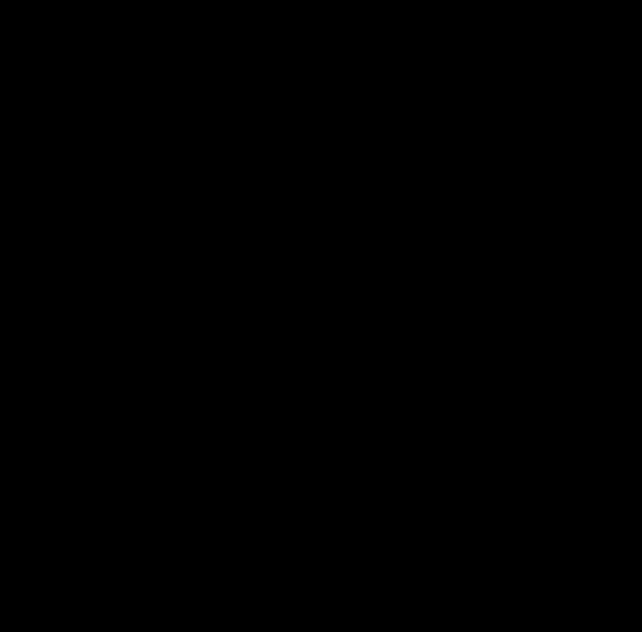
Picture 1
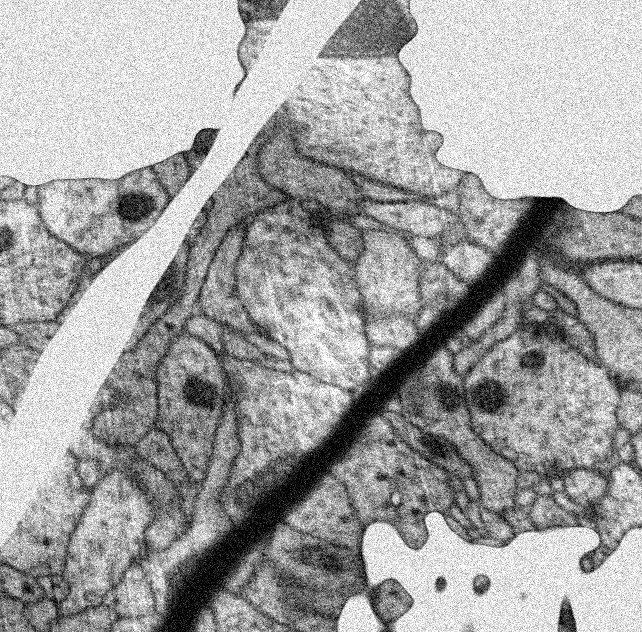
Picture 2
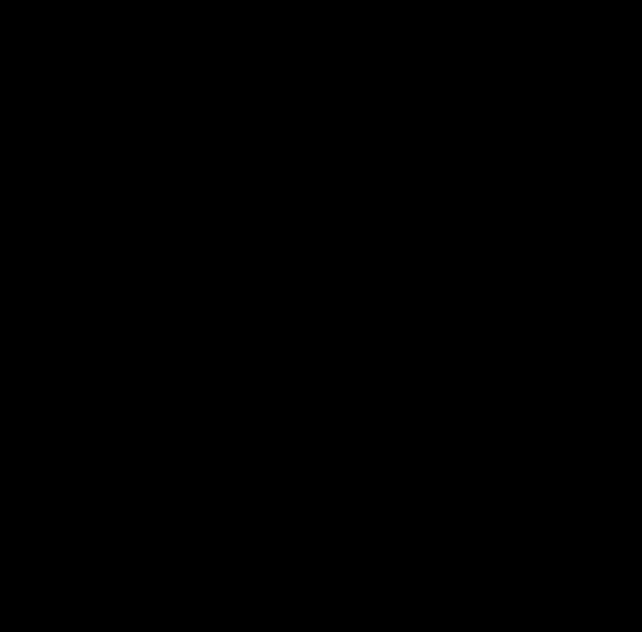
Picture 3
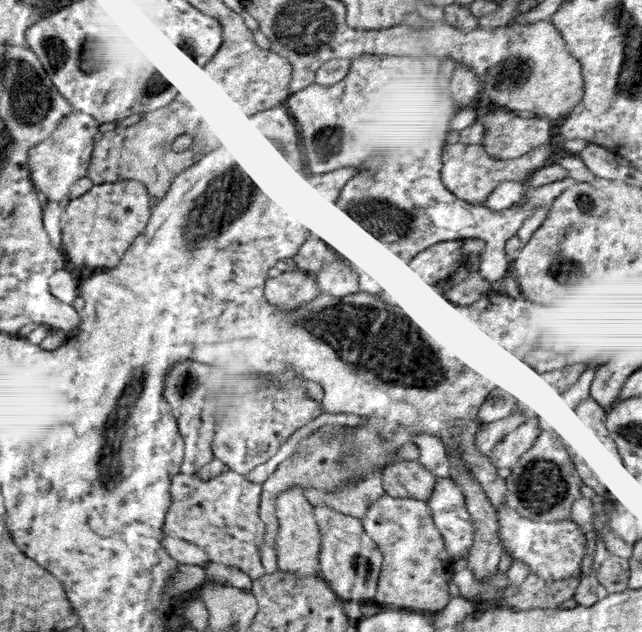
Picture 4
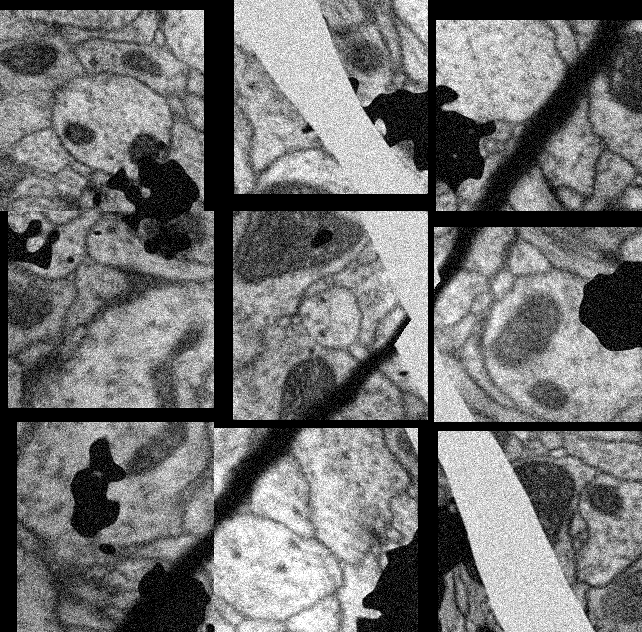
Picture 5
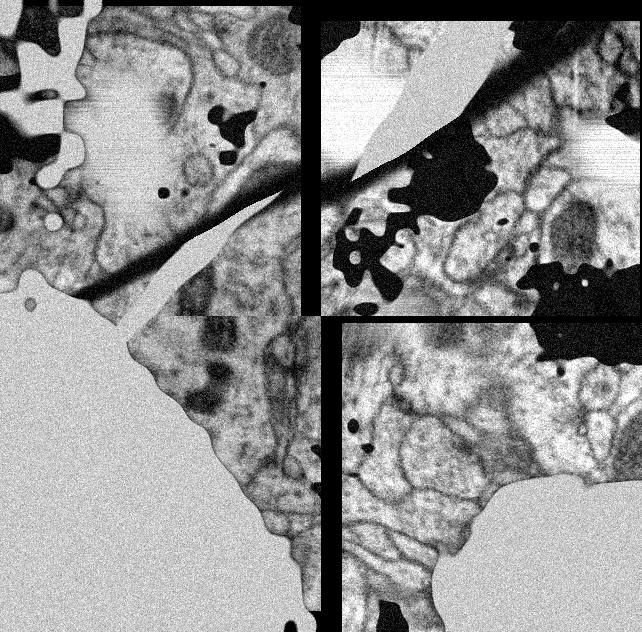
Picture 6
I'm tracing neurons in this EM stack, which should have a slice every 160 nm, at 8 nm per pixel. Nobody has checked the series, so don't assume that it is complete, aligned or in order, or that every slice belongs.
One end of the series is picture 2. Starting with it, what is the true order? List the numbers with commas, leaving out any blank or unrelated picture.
2, 5, 6, 4

